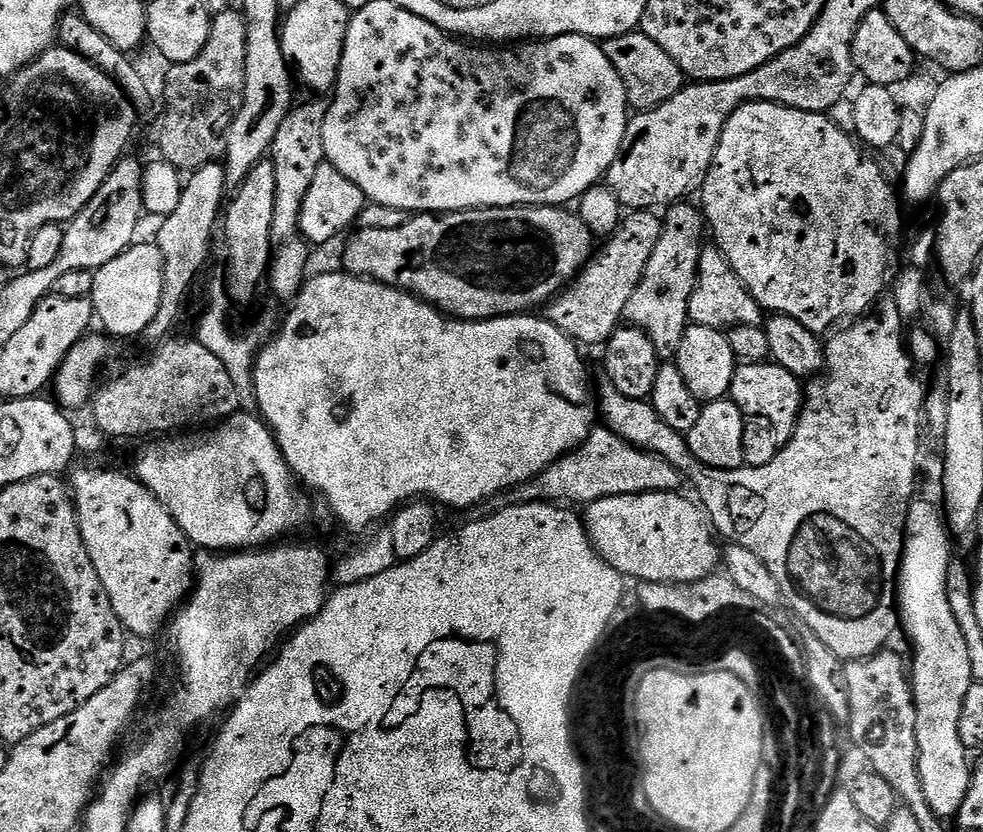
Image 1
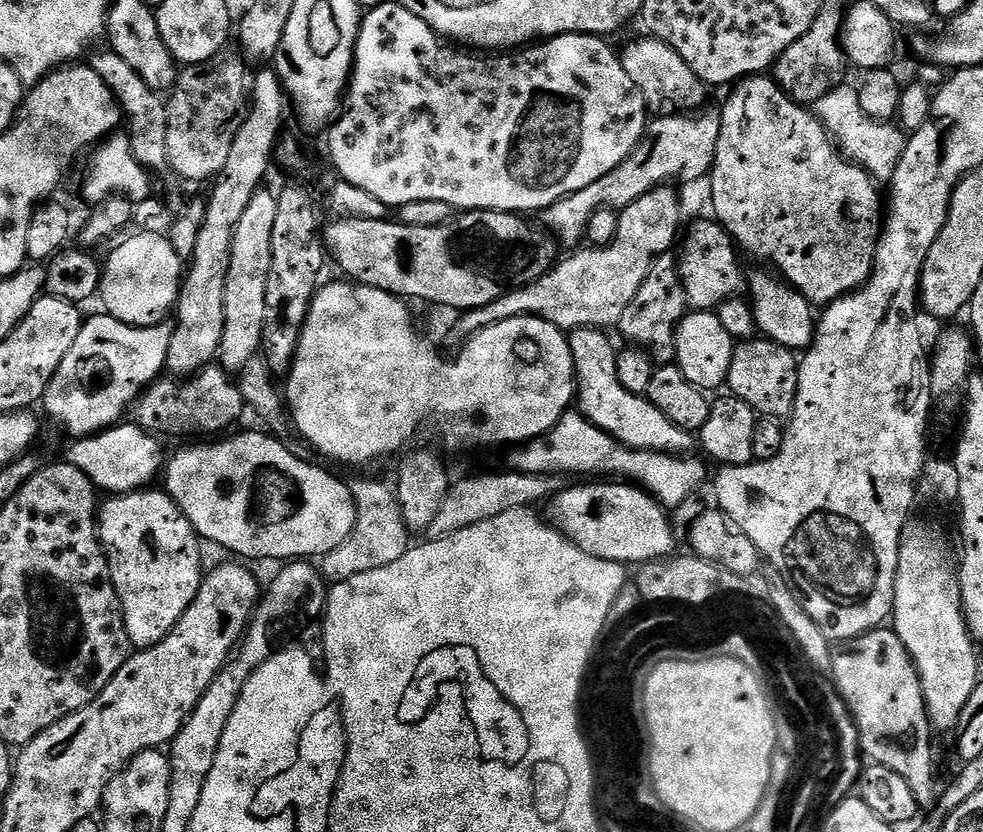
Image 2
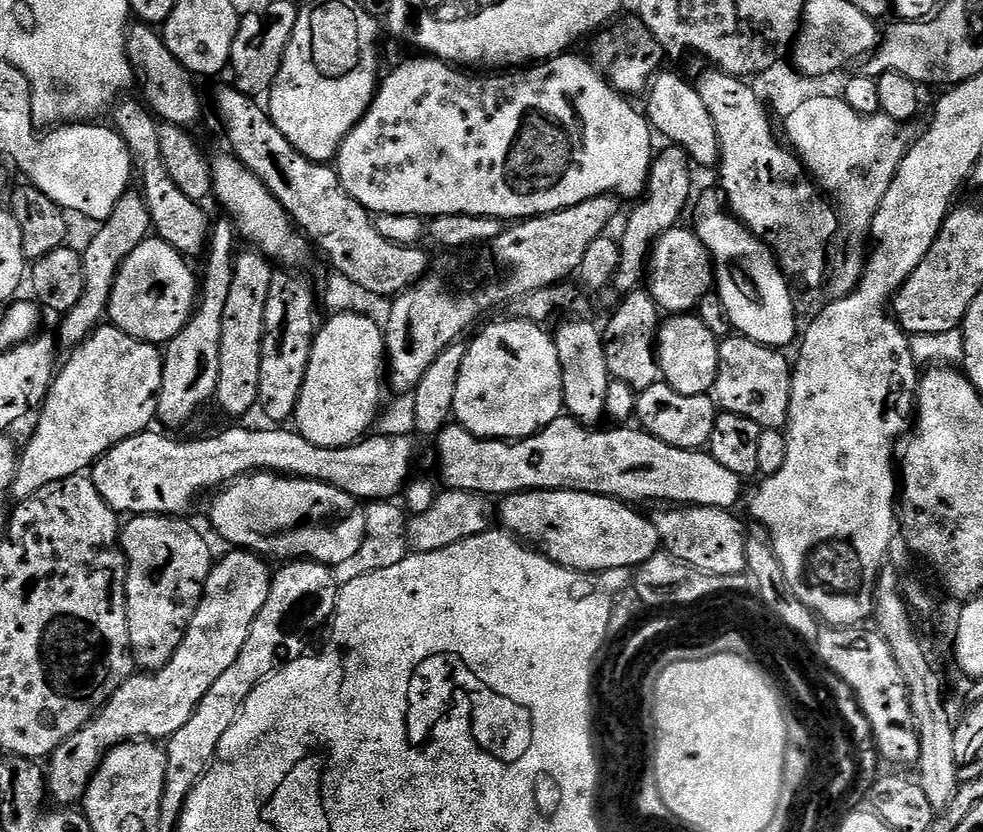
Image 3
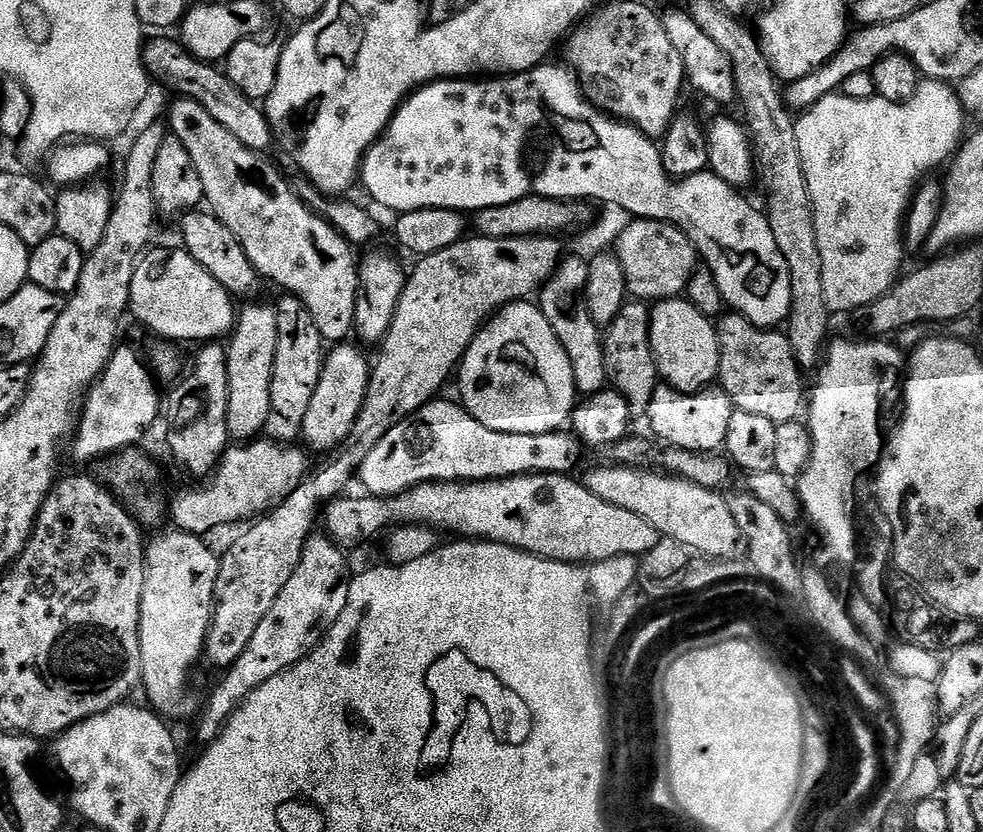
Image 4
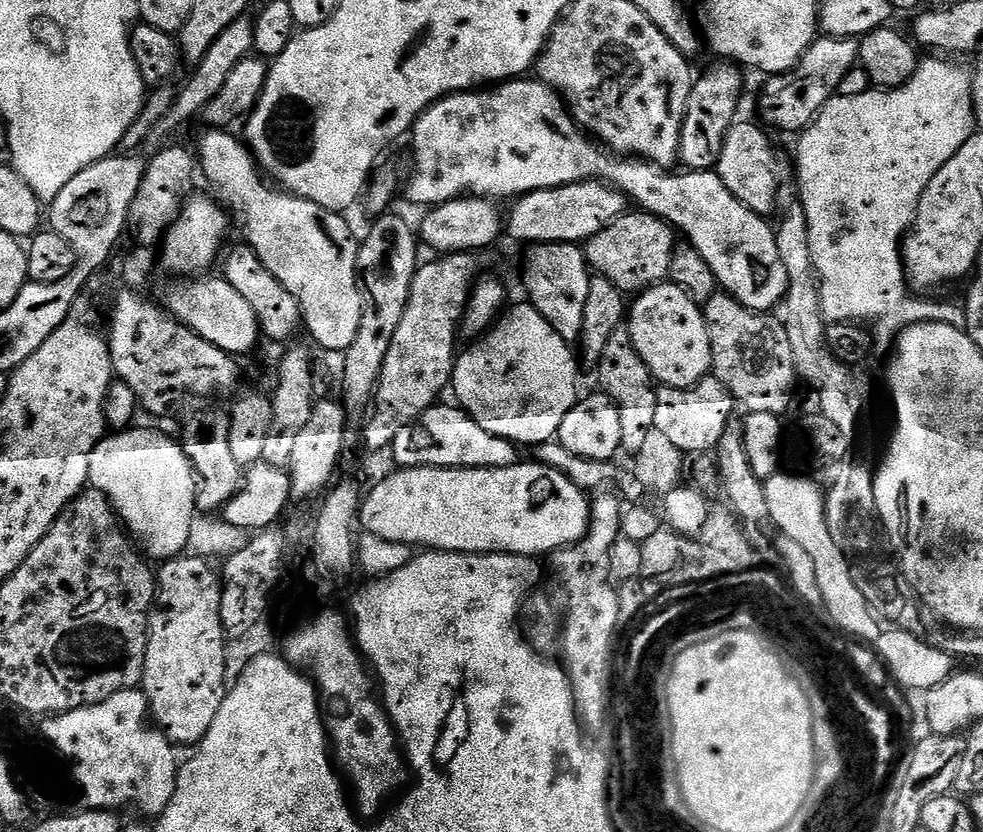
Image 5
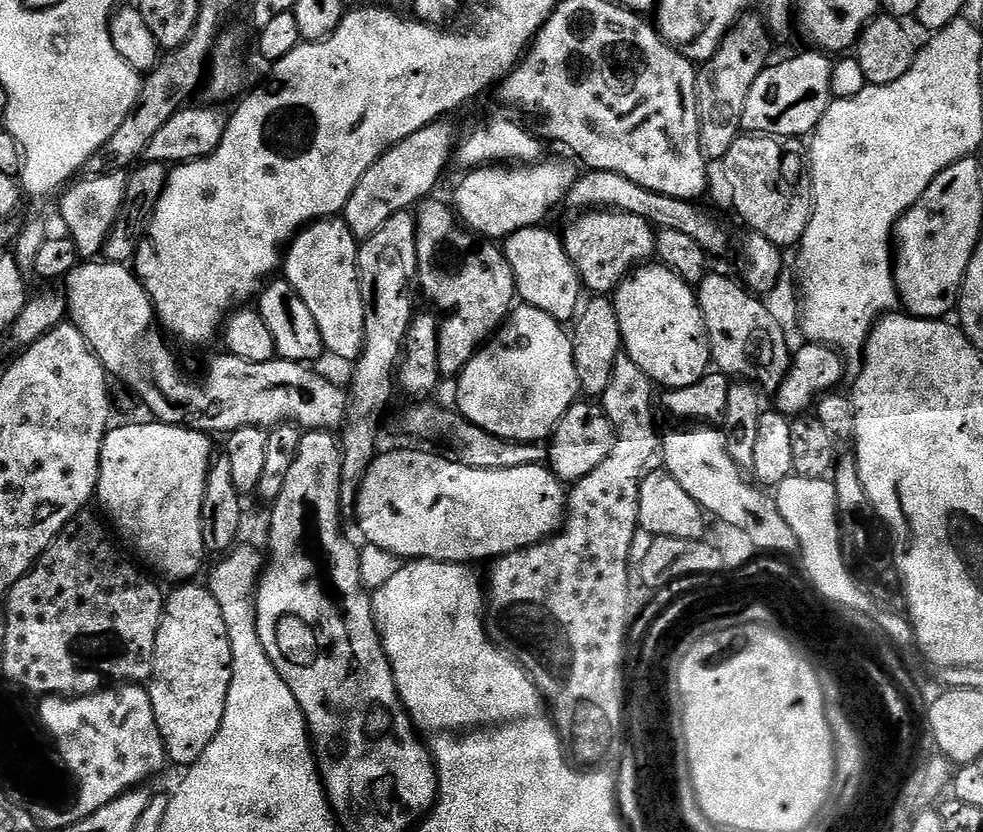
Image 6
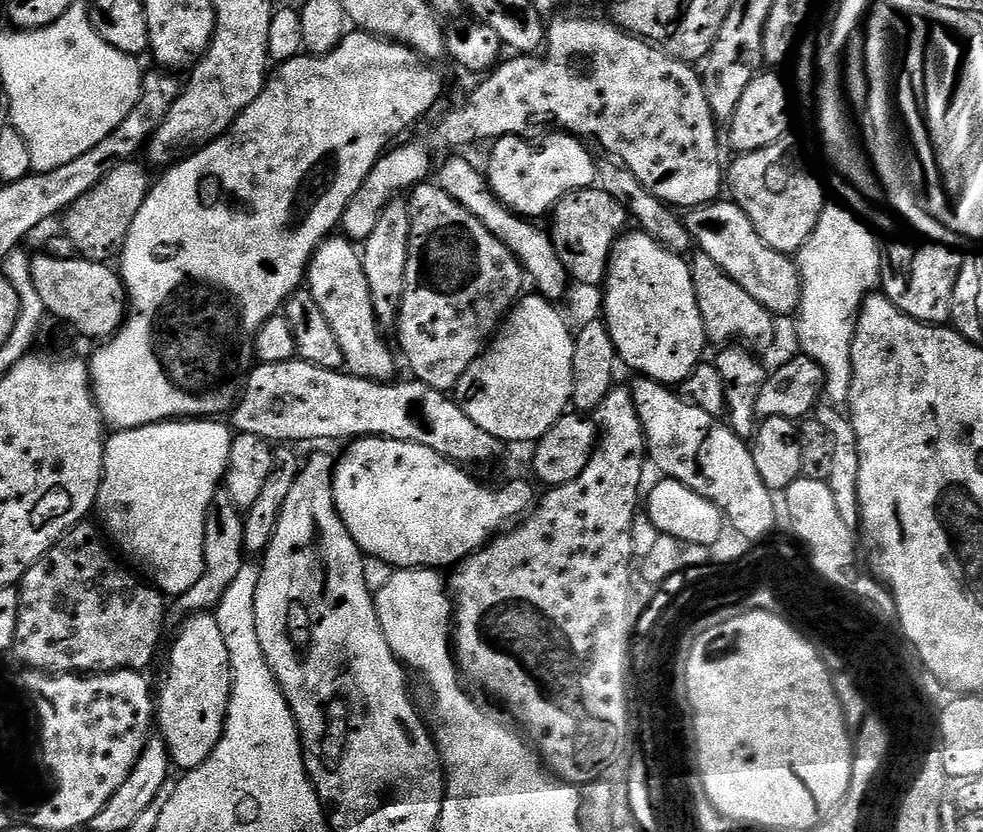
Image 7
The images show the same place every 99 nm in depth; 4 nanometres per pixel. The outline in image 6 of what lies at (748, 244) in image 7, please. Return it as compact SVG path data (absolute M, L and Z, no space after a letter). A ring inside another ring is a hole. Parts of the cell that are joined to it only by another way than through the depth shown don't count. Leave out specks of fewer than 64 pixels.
M588 170L583 174L577 175L576 181L572 183L572 188L568 191L566 204L575 210L615 210L618 212L629 212L638 214L647 218L648 223L657 229L665 228L666 230L682 230L682 234L687 234L689 238L694 238L698 246L702 246L705 252L715 254L715 252L724 252L728 248L728 232L724 229L724 224L716 216L711 216L704 208L699 208L699 203L690 200L675 200L666 194L658 194L638 186L638 182L630 182L630 178L622 178L622 174L614 174L606 170L597 172Z

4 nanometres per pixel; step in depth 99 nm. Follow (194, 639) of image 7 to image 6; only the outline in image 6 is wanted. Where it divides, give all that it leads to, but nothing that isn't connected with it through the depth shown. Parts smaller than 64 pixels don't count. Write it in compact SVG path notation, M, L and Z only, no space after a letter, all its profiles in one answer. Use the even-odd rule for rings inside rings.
M200 582L181 583L173 587L176 589L172 593L167 593L156 635L152 675L146 684L150 702L154 706L154 722L164 743L165 757L181 766L193 764L202 758L206 746L210 746L214 734L218 734L218 726L222 726L222 714L226 714L226 698L232 677L232 651L226 622L222 622L222 610L208 587L196 583Z

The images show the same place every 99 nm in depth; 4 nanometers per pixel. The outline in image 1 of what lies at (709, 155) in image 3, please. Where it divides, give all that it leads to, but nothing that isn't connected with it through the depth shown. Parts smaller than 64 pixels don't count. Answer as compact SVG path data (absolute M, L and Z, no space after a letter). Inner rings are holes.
M637 30L628 32L625 36L615 36L603 41L602 47L614 70L618 70L628 95L628 103L636 112L657 108L685 87L686 77L680 71L678 62L674 62L674 58L670 58L670 54L666 54L666 50L662 50L662 46L654 42L654 38L646 38L644 32Z

